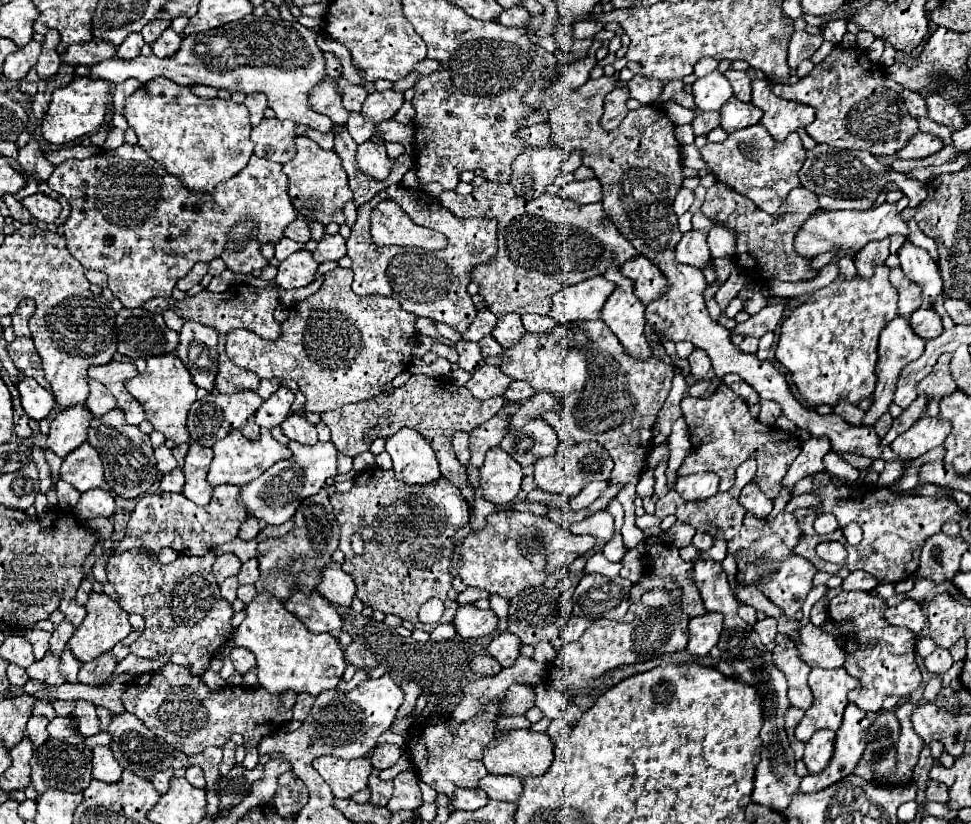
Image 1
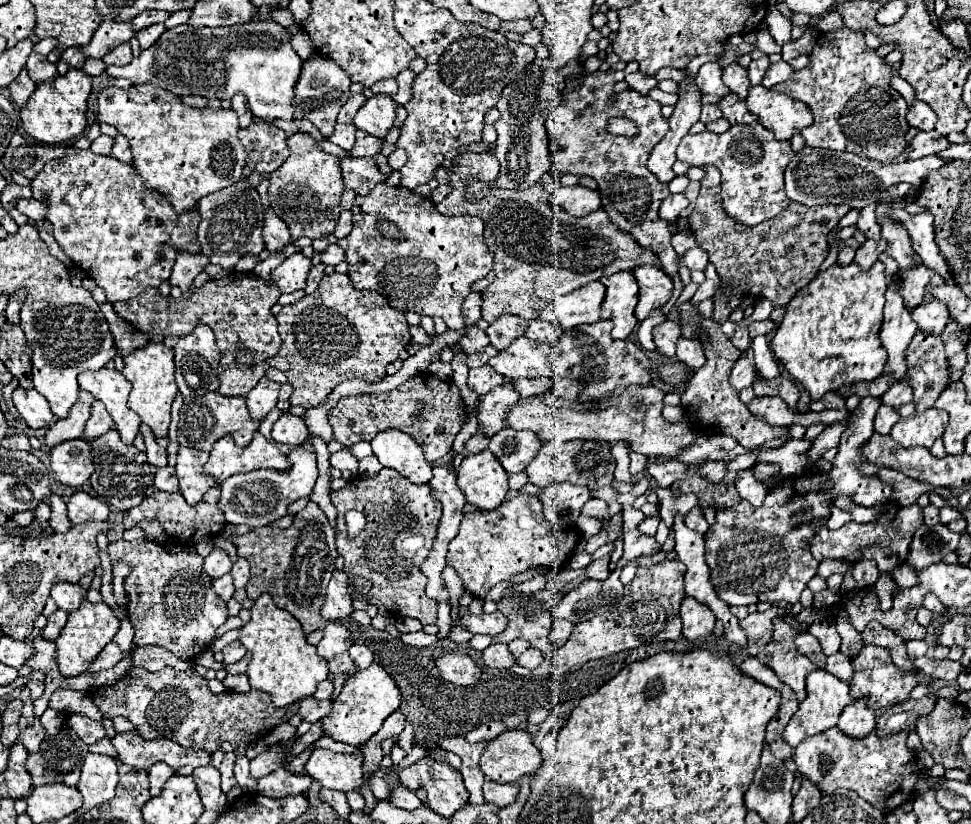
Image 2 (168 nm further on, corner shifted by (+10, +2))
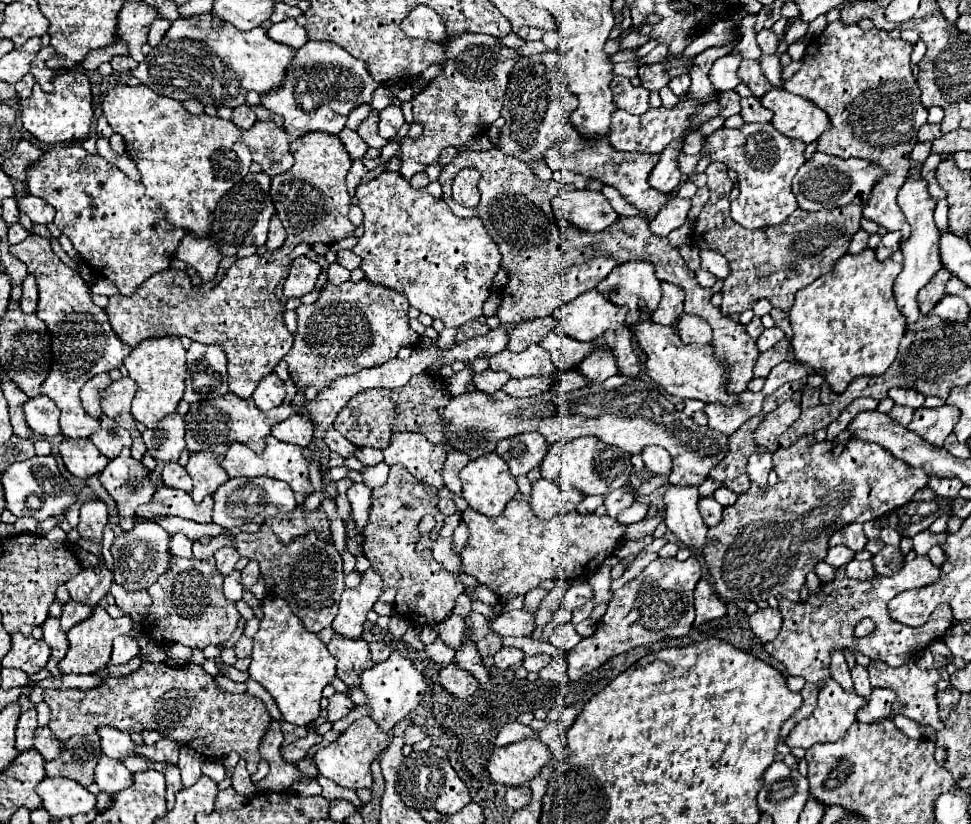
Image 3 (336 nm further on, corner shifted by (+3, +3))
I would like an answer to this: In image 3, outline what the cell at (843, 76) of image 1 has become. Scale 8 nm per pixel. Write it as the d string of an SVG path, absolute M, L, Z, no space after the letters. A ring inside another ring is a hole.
M837 20L837 22L831 22L823 34L811 38L811 42L807 44L801 68L791 80L783 82L783 88L787 92L805 96L813 100L821 110L827 112L833 126L817 140L819 152L833 154L839 158L865 158L867 162L885 170L881 184L875 184L867 204L863 204L863 216L877 222L879 226L887 230L901 230L903 240L911 234L911 226L905 220L905 214L897 206L895 198L897 198L899 188L907 180L907 172L911 168L909 154L913 146L917 144L915 132L919 132L919 128L927 122L927 108L919 102L921 92L915 84L915 76L909 66L911 50L913 46L909 42L901 38L895 40L885 30L879 30L879 28L861 30L857 24L847 26L841 20Z

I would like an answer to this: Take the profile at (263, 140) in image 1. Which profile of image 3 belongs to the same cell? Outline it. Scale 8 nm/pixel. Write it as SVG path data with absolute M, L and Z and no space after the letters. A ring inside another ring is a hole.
M255 122L241 138L253 154L253 162L263 166L267 176L277 176L293 166L289 154L289 134L273 122Z

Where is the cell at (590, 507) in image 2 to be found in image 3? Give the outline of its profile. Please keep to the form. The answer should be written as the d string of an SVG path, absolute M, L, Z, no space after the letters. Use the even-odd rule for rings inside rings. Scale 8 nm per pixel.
M617 488L611 494L605 496L605 506L607 506L607 514L611 518L617 518L617 514L621 514L625 508L629 508L635 502L635 494L629 492L627 488Z

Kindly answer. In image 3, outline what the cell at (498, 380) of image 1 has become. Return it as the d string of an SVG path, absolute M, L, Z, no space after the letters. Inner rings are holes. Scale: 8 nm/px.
M485 370L481 374L473 376L473 384L479 392L485 394L495 394L497 390L503 388L503 384L509 380L511 376L507 372L493 372L493 370Z

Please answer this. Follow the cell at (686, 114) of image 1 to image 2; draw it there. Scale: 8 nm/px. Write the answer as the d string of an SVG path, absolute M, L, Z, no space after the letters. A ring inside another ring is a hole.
M640 71L632 73L632 75L626 75L626 83L628 83L630 89L636 89L638 93L644 93L644 95L648 95L648 91L658 85L656 77L650 77L650 75L640 73Z

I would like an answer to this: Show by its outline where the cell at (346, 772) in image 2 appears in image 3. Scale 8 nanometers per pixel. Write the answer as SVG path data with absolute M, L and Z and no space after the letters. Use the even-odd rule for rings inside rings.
M359 718L355 720L333 744L321 748L315 754L315 764L321 772L321 776L333 780L339 786L359 790L359 788L371 788L373 778L371 778L371 762L391 744L391 736L381 732L381 728L371 720L371 718Z

